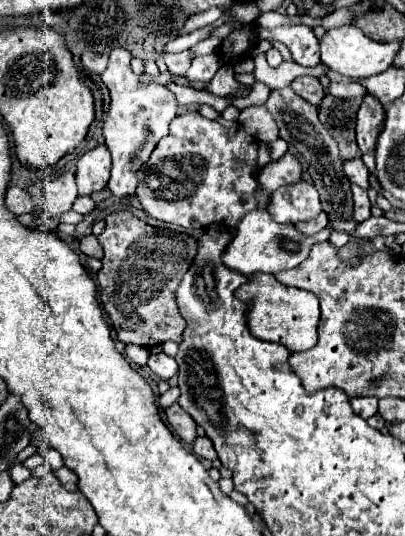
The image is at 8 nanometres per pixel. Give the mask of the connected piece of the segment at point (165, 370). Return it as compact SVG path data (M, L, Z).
M157 354L157 356L149 356L147 366L151 368L153 374L157 374L161 380L171 380L177 372L177 362L167 356L167 354Z

